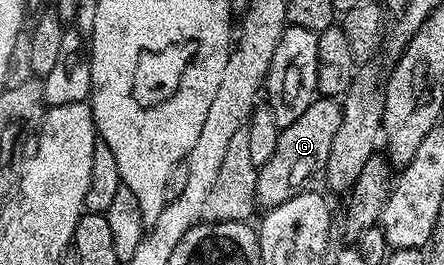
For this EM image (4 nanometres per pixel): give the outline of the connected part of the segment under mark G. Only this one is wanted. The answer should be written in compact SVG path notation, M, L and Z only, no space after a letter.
M321 96L313 101L307 110L291 126L281 129L279 142L275 142L275 154L267 158L267 162L257 170L258 182L255 185L256 203L268 210L287 202L306 187L305 184L313 175L324 169L331 154L331 142L335 142L335 134L339 134L339 122L343 122L343 107L340 99Z

